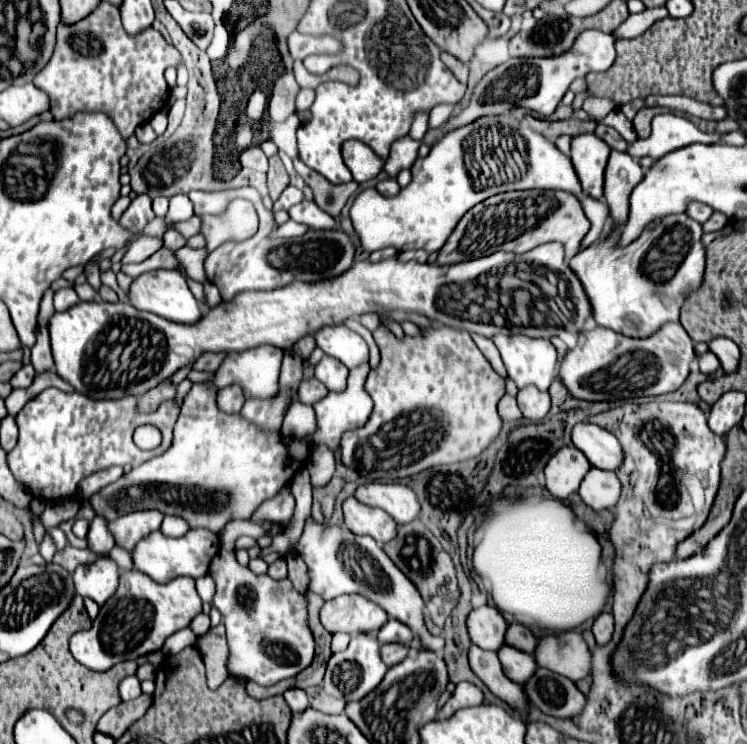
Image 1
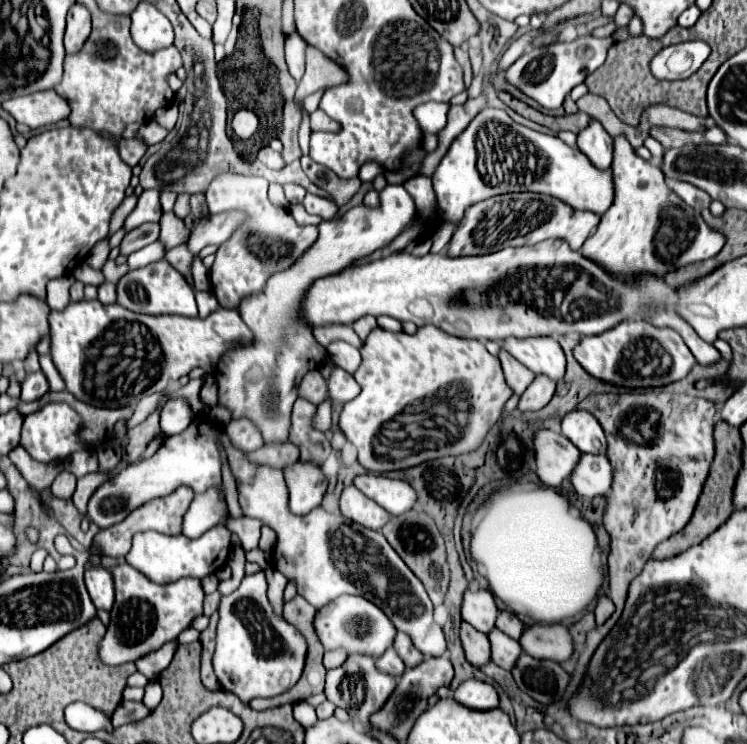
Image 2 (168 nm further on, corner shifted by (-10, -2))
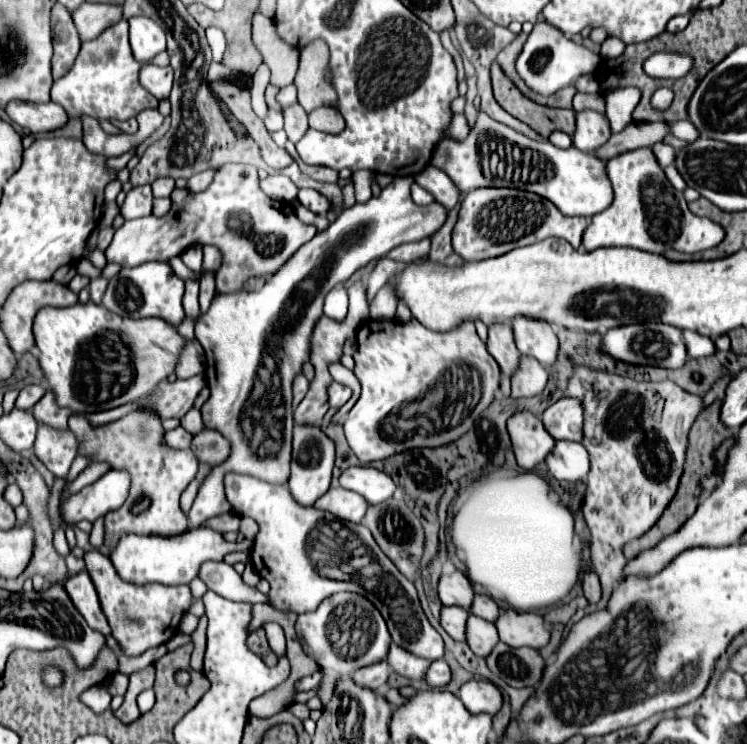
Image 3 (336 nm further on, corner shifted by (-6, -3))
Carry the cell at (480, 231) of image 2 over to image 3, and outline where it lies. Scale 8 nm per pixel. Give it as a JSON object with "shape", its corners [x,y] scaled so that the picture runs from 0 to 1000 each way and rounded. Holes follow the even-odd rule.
{"shape":[[[640,253],[627,258],[618,269],[613,298],[605,312],[605,333],[621,349],[648,349],[669,344],[672,339],[723,325],[734,317],[755,320],[766,328],[766,333],[776,333],[784,304],[784,293],[755,290],[736,269],[720,261],[685,253]]]}

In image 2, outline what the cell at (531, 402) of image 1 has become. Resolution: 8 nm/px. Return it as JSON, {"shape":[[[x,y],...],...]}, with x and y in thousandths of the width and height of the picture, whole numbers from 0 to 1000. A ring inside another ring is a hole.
{"shape":[[[718,504],[718,509],[707,517],[707,523],[696,531],[693,550],[696,552],[720,552],[734,544],[744,523],[744,515],[728,504]]]}

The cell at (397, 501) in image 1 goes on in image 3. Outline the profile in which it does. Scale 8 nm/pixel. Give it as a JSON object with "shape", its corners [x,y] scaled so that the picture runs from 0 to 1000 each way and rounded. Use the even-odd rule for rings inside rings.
{"shape":[[[477,626],[461,632],[455,640],[455,653],[485,664],[493,677],[511,677],[530,661],[527,645],[498,626]]]}

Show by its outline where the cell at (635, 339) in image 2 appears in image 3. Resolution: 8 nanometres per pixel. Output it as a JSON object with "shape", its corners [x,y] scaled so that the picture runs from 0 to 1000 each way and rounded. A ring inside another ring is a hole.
{"shape":[[[881,433],[841,435],[841,438],[819,441],[806,452],[803,470],[809,476],[817,476],[827,487],[838,487],[838,489],[849,489],[849,492],[865,489],[865,492],[881,492],[881,495],[894,495],[894,497],[908,497],[921,484],[910,444],[902,438],[894,438],[894,435],[881,435]]]}

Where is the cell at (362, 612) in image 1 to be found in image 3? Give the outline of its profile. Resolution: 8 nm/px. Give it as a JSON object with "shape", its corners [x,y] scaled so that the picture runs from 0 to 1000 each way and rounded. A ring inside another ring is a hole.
{"shape":[[[452,796],[436,804],[420,823],[402,825],[396,849],[407,866],[407,876],[412,876],[428,898],[450,903],[452,909],[469,909],[485,895],[514,887],[522,868],[522,852],[509,823],[487,801],[471,796]]]}

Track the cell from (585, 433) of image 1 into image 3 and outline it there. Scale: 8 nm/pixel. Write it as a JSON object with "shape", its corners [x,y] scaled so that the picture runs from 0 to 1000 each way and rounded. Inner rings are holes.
{"shape":[[[752,535],[739,543],[728,556],[726,567],[734,583],[744,591],[779,594],[779,573],[782,573],[782,548],[771,535]]]}

